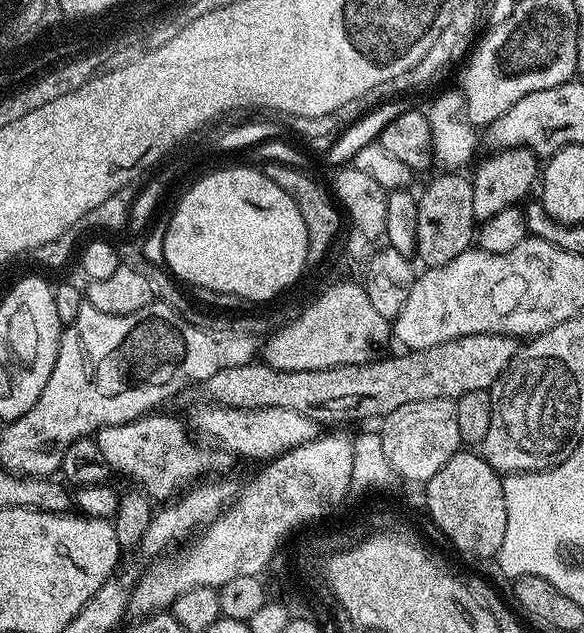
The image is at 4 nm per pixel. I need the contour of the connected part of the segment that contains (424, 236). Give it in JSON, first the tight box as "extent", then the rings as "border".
{"extent":[415,170,478,268],"border":[[[448,170],[445,176],[436,177],[418,196],[418,238],[415,255],[420,256],[421,265],[437,268],[454,262],[458,254],[473,247],[478,231],[478,221],[474,214],[474,190],[472,181],[459,171]]]}

